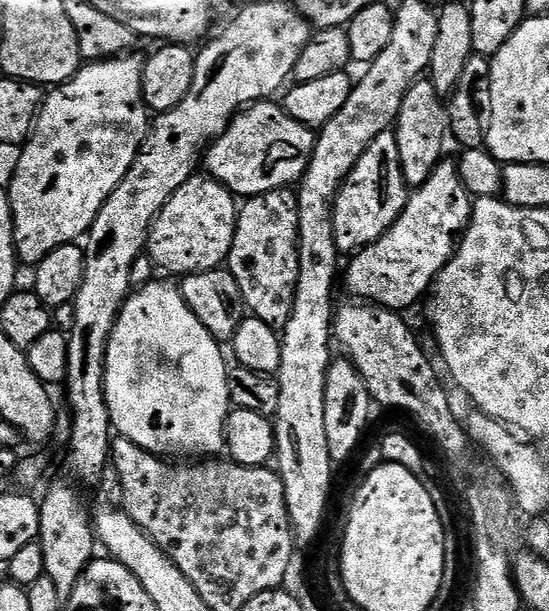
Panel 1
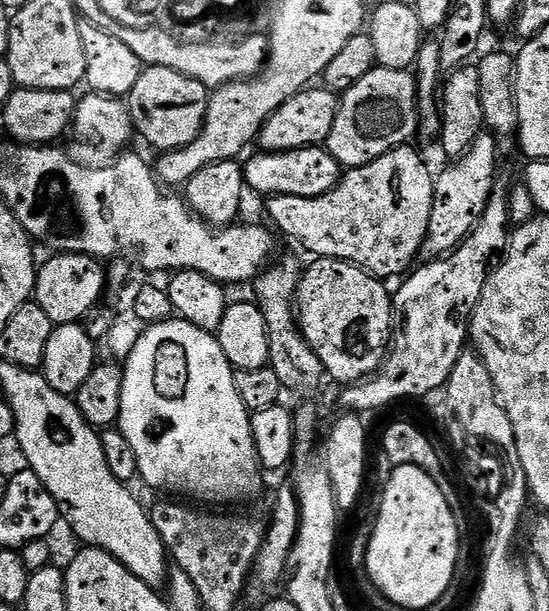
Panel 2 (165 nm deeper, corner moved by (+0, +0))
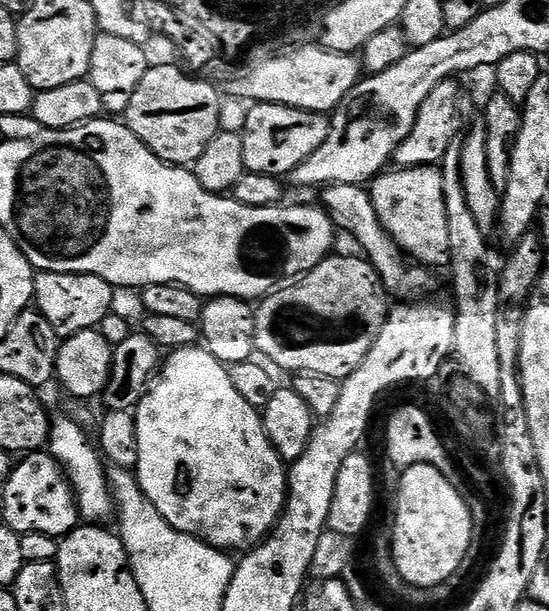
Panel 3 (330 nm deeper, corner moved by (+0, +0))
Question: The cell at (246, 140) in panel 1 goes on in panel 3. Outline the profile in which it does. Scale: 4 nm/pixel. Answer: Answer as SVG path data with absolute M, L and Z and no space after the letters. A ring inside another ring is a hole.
M329 184L323 192L324 211L328 213L337 229L345 228L365 248L363 251L367 259L371 260L377 272L380 273L380 279L383 280L384 288L387 289L389 295L412 298L425 293L422 291L430 284L431 271L425 265L411 264L388 237L388 231L381 226L378 214L374 210L372 197L367 187L359 184Z

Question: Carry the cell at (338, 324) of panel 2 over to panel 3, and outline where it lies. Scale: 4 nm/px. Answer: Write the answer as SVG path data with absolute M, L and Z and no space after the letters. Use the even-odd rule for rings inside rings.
M336 255L325 256L322 262L318 262L318 266L303 273L295 282L284 286L284 296L276 295L276 300L272 300L267 295L255 305L256 352L269 365L277 369L280 367L282 371L288 372L287 374L313 372L342 382L366 358L373 342L371 335L352 334L348 336L352 344L340 344L340 348L304 348L304 352L296 352L296 348L288 352L288 348L284 348L284 344L280 344L276 336L272 336L272 312L276 312L276 304L292 304L301 313L309 312L320 320L357 320L369 334L375 333L384 325L390 311L390 295L384 288L380 273L371 260L363 255Z

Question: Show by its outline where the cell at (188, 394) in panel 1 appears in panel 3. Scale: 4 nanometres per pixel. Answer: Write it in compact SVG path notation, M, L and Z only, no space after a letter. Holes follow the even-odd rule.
M203 346L169 351L163 357L162 367L154 383L136 405L134 415L138 426L138 462L134 469L136 478L146 498L154 502L154 510L158 510L158 514L162 514L162 518L166 518L166 522L170 522L174 530L185 532L188 536L197 536L199 540L203 540L205 544L211 544L217 550L225 550L224 548L251 550L267 538L272 527L279 522L280 515L284 512L284 500L288 496L289 469L286 467L286 461L278 454L278 450L274 450L264 429L261 413L254 406L250 406L250 402L246 402L246 398L242 398L238 390L234 390L234 382L230 382L228 368L221 364L218 358L214 358L214 354L210 354Z

